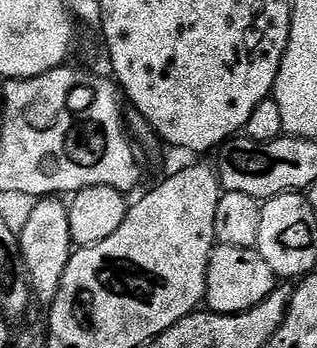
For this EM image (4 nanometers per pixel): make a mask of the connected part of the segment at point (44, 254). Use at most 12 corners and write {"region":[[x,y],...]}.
{"region":[[38,201],[18,231],[36,303],[50,304],[73,253],[69,212]]}

